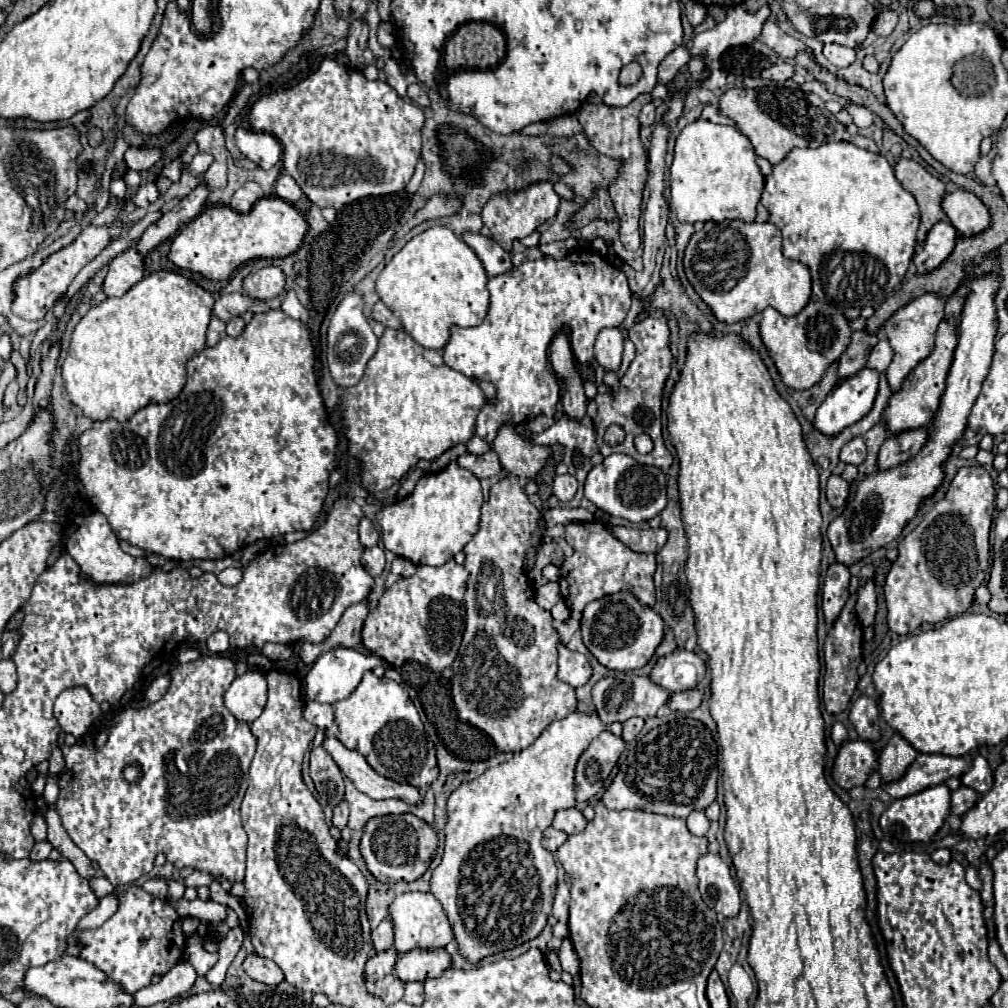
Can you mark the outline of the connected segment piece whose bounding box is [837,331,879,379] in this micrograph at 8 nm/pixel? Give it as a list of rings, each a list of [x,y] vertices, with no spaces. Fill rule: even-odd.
[[[853,331],[851,335],[851,343],[845,349],[845,353],[839,359],[839,377],[847,379],[851,375],[855,375],[857,371],[861,371],[867,365],[867,357],[871,353],[871,349],[879,343],[877,333],[867,333],[867,331]]]

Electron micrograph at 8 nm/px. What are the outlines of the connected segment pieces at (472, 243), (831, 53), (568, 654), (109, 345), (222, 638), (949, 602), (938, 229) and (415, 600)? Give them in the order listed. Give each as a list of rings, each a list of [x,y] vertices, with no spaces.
[[[465,231],[461,239],[477,253],[477,257],[485,265],[485,271],[487,271],[489,277],[507,273],[513,267],[513,263],[509,259],[509,253],[499,243],[495,243],[491,237],[487,237],[483,233]]]
[[[825,45],[823,47],[823,55],[827,57],[829,63],[833,63],[835,67],[847,67],[855,61],[855,49],[851,47],[843,47],[843,45]]]
[[[559,645],[559,679],[571,687],[583,687],[591,677],[591,665],[585,655]]]
[[[155,271],[133,285],[123,297],[109,297],[91,307],[73,331],[69,351],[61,367],[61,377],[73,405],[93,421],[105,421],[107,417],[127,421],[135,411],[149,403],[173,401],[185,385],[185,363],[195,351],[205,347],[205,333],[213,303],[213,295],[191,279],[171,271]]]
[[[217,631],[207,639],[207,649],[211,653],[225,653],[229,649],[229,637],[225,631]]]
[[[961,467],[951,479],[947,493],[939,499],[925,515],[923,521],[899,541],[899,557],[893,563],[885,581],[885,601],[887,601],[887,623],[889,629],[901,637],[919,629],[921,623],[943,623],[957,615],[963,615],[971,603],[975,589],[985,579],[985,569],[989,561],[989,536],[993,524],[996,490],[989,473],[983,467]]]
[[[947,221],[937,223],[927,233],[927,239],[925,239],[923,247],[919,249],[919,253],[913,259],[913,263],[917,267],[917,273],[927,275],[927,273],[935,271],[953,253],[957,237],[959,235],[957,235],[957,231],[951,223],[947,223]]]
[[[453,559],[443,567],[419,565],[415,575],[399,577],[395,585],[385,589],[377,607],[369,611],[363,625],[363,645],[391,667],[401,667],[405,661],[417,661],[433,671],[451,667],[465,629],[463,595],[467,579],[465,567]]]

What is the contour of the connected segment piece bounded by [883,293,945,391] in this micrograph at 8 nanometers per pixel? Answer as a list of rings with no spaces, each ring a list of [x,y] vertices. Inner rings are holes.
[[[925,293],[913,301],[909,301],[905,307],[901,307],[899,311],[895,311],[883,325],[883,331],[895,351],[895,357],[887,369],[887,381],[891,385],[893,391],[897,391],[903,383],[903,379],[909,375],[909,371],[923,361],[931,349],[935,347],[935,333],[939,323],[945,319],[945,301],[943,297],[935,295],[935,293]]]

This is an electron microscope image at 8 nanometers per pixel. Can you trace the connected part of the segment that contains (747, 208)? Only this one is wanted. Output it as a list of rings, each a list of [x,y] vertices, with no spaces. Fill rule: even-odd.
[[[695,121],[687,125],[675,143],[675,159],[671,165],[671,207],[675,209],[681,223],[705,223],[705,221],[725,221],[725,219],[741,219],[755,221],[755,207],[761,201],[763,181],[757,167],[757,155],[751,141],[737,129],[729,125],[715,125],[711,121]]]

